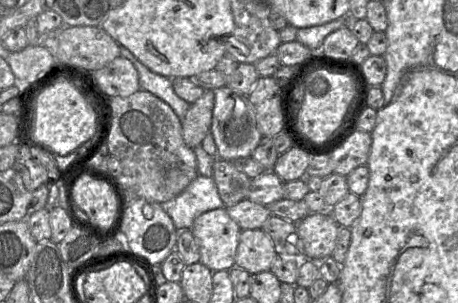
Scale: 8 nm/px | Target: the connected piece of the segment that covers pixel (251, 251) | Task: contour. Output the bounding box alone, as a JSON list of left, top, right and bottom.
[235,229,276,274]

